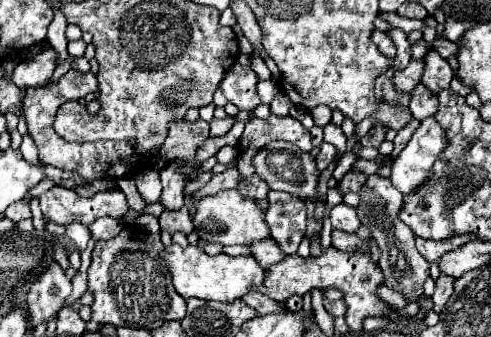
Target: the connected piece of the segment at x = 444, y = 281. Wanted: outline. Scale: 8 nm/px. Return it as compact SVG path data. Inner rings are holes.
M441 274L441 276L435 280L433 302L435 302L435 312L437 312L437 314L443 310L445 302L447 302L449 296L453 294L453 284L455 284L455 278L447 278L445 274Z

